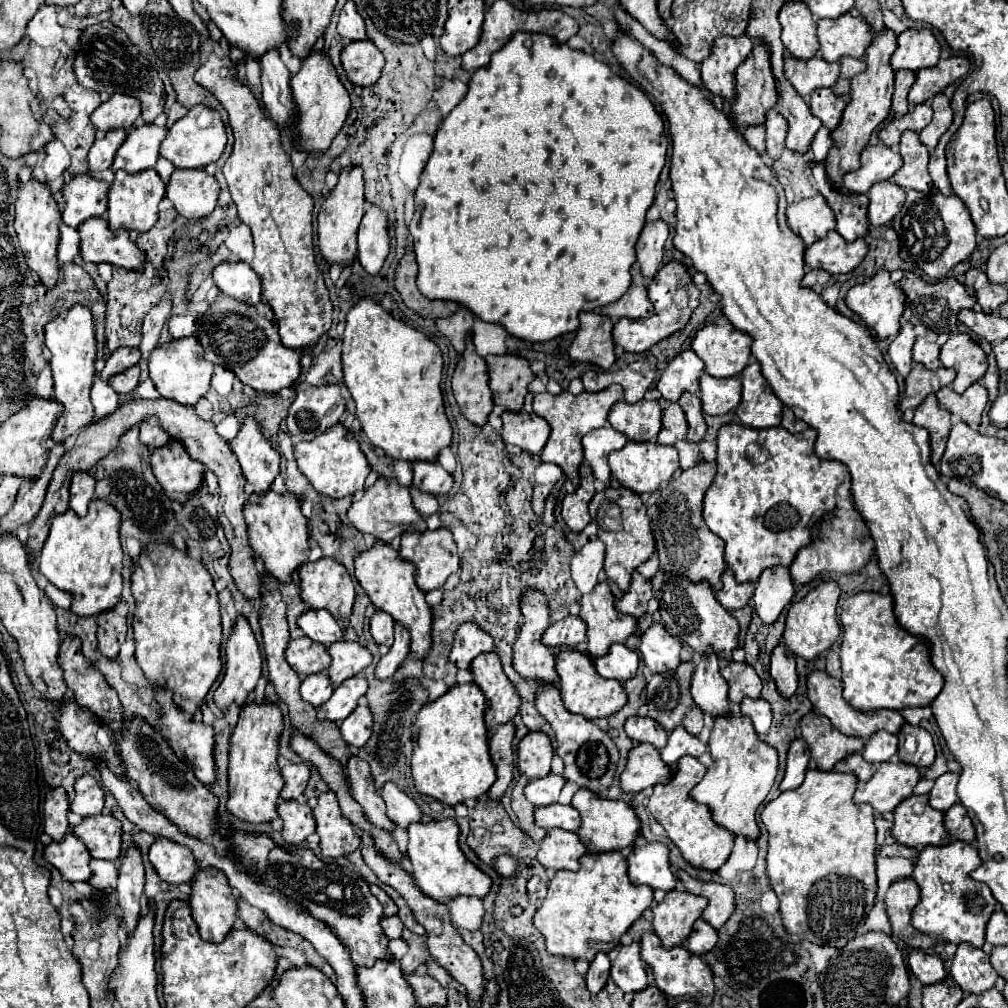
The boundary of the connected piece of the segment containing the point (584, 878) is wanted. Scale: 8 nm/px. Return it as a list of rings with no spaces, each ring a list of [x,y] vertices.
[[[622,852],[584,854],[580,858],[578,872],[556,872],[548,886],[548,894],[534,916],[534,926],[546,938],[546,950],[550,954],[586,962],[596,956],[586,974],[586,986],[592,994],[598,994],[608,982],[610,960],[604,952],[616,948],[620,944],[620,936],[652,904],[652,890],[648,886],[630,884],[626,870],[628,864]]]

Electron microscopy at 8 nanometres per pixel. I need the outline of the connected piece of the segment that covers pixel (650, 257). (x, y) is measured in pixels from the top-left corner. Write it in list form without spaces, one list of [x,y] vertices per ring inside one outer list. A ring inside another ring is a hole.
[[[664,220],[648,222],[636,242],[636,262],[646,278],[654,278],[662,256],[664,242],[668,238],[668,224]]]

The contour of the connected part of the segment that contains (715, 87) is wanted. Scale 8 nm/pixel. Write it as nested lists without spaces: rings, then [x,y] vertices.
[[[746,34],[738,38],[732,36],[716,38],[710,58],[706,58],[706,62],[700,64],[704,88],[724,100],[732,100],[736,68],[752,54],[752,48],[754,44]]]

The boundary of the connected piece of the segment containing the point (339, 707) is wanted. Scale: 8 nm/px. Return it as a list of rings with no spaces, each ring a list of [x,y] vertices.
[[[358,674],[342,682],[342,686],[334,690],[332,698],[318,708],[318,718],[342,722],[358,706],[358,698],[364,696],[366,692],[368,692],[368,680],[364,674]]]

